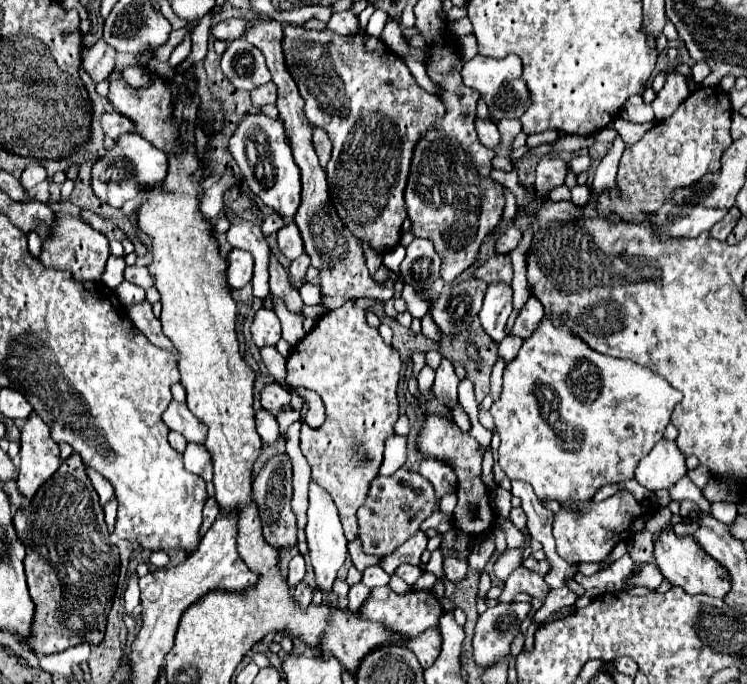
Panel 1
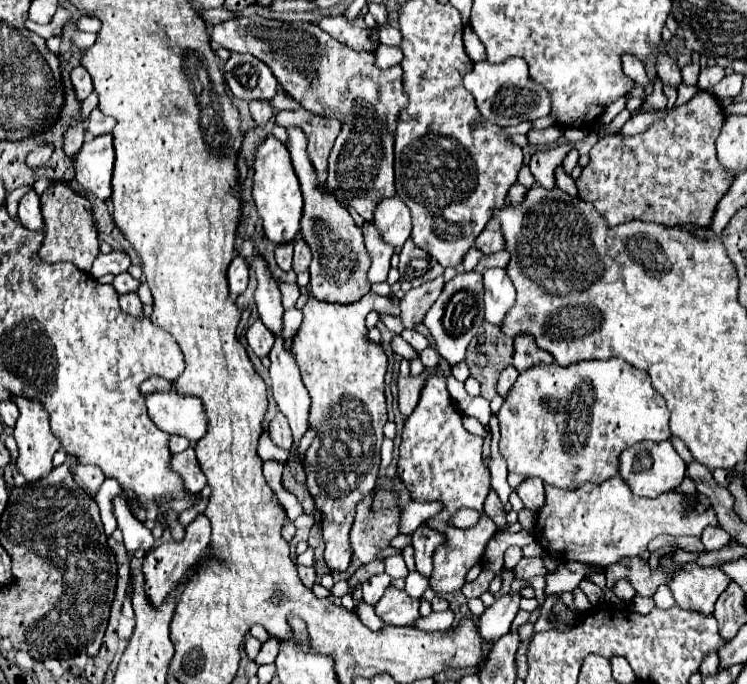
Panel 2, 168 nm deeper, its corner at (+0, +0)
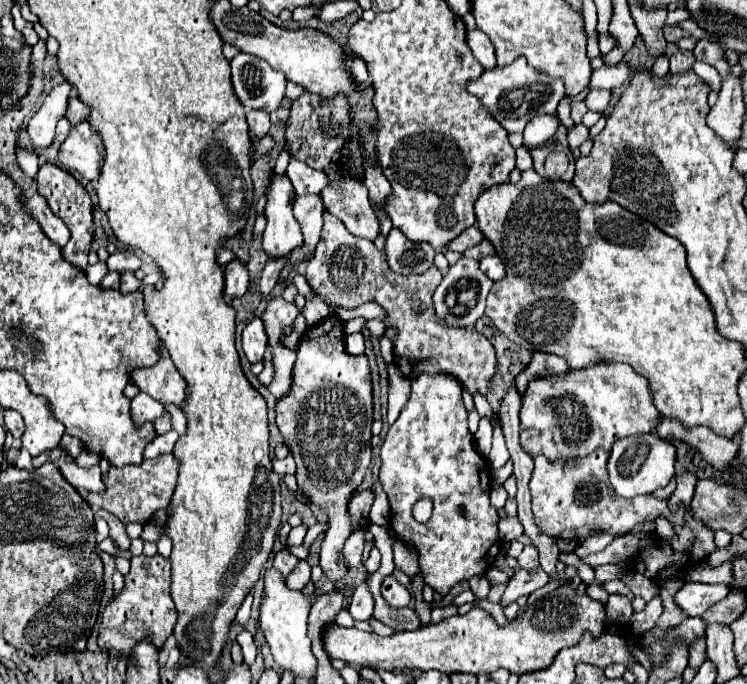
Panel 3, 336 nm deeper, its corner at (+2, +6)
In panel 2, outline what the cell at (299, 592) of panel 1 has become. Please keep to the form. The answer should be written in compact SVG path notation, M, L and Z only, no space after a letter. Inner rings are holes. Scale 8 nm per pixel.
M296 565L296 571L298 571L298 577L300 581L306 585L306 587L312 587L314 585L314 567L302 567L302 565Z

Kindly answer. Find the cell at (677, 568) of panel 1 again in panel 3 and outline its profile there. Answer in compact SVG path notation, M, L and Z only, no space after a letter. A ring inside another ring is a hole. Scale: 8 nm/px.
M684 583L684 587L674 595L674 603L690 617L704 615L712 605L724 599L730 593L730 587L724 583L710 585L710 583Z

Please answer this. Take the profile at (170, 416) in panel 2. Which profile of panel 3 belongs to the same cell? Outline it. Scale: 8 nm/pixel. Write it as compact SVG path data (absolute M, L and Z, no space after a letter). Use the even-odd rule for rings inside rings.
M160 347L160 353L162 353L162 359L148 369L136 369L132 373L132 381L140 387L140 391L148 393L162 405L180 407L186 401L188 383L178 373L168 351L164 347Z

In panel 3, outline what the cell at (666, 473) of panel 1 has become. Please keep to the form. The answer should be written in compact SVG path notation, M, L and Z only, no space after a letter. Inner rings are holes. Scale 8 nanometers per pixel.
M646 433L646 435L632 435L618 439L610 451L608 457L608 473L610 473L610 483L620 497L636 497L636 495L646 495L654 493L660 487L666 487L670 479L674 477L674 463L676 463L676 449L670 441L658 437L656 433Z

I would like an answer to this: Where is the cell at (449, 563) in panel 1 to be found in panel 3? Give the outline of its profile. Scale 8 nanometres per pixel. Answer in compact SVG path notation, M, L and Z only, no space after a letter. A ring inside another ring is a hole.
M418 375L412 379L412 395L396 423L390 427L380 451L380 483L392 509L390 527L400 541L416 547L424 581L440 595L446 595L452 585L466 581L472 575L486 573L500 553L500 545L496 545L500 541L500 517L490 505L490 467L488 461L476 451L474 435L468 429L466 417L468 413L462 403L462 387L456 383L456 379L452 379L452 375ZM422 497L434 499L434 513L428 523L418 523L412 515L416 501ZM460 509L466 509L466 515L460 515Z

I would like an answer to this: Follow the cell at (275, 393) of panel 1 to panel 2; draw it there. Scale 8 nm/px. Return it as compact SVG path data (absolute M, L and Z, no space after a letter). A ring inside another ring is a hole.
M278 413L274 417L274 421L270 423L270 439L286 451L290 451L290 447L292 447L292 433L290 433L290 427L286 425L286 417L282 417L282 413Z

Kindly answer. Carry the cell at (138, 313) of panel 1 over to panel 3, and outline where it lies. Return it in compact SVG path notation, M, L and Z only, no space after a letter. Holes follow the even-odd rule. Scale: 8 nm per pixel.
M126 271L126 273L122 273L122 279L120 279L122 283L120 283L120 293L132 293L132 291L138 291L140 289L140 281L134 277L134 273L130 273L130 271Z

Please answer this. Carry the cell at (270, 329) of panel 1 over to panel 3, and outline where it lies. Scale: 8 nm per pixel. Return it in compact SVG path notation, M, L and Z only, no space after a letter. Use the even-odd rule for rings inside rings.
M256 317L252 319L242 333L242 349L248 357L250 363L256 363L264 357L266 351L266 333L264 333L264 325L262 321Z

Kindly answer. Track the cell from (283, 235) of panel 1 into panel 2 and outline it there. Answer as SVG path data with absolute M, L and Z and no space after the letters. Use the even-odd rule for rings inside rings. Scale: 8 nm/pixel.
M292 243L290 245L278 245L276 247L276 263L278 263L278 267L282 269L282 271L290 271L290 267L292 267Z

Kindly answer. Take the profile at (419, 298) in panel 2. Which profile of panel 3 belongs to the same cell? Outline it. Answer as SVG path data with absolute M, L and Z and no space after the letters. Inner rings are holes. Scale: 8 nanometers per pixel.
M324 211L324 227L322 227L322 237L320 243L312 255L312 259L306 265L306 279L312 287L312 291L316 295L320 295L328 305L336 305L336 307L344 307L344 309L354 309L366 301L376 301L378 305L382 305L388 311L388 319L384 321L386 327L394 325L398 329L398 337L394 339L394 359L398 363L398 367L402 369L404 377L414 379L416 375L422 373L450 373L454 375L470 393L480 391L486 395L488 391L488 381L490 377L496 373L496 357L494 357L494 347L490 345L490 341L480 335L474 329L446 329L444 325L440 325L440 321L434 315L432 309L432 295L436 291L436 287L442 281L442 273L440 269L432 267L422 275L400 275L392 273L388 266L386 256L376 249L376 245L368 239L360 239L356 235L352 235L344 223L340 223L340 219L336 215L332 215L330 211Z

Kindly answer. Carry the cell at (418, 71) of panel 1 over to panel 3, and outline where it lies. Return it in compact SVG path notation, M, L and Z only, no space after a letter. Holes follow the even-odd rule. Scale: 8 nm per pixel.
M355 58L350 65L350 74L352 79L358 83L358 85L365 84L370 78L370 74L367 68L367 64L360 58Z

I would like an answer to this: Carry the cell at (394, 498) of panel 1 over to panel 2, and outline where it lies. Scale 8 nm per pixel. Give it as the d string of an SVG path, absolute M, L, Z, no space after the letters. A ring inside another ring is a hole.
M394 479L394 485L396 489L400 491L400 497L396 497L394 493L388 493L388 491L382 491L382 489L374 489L360 505L358 505L358 511L356 511L356 521L352 525L352 531L350 531L350 543L352 543L352 549L354 549L354 557L362 563L362 565L368 565L370 561L376 559L378 551L390 547L390 541L392 537L396 537L400 531L398 531L398 525L400 525L400 513L398 513L398 503L408 503L412 501L410 499L410 493L406 493L406 487Z

